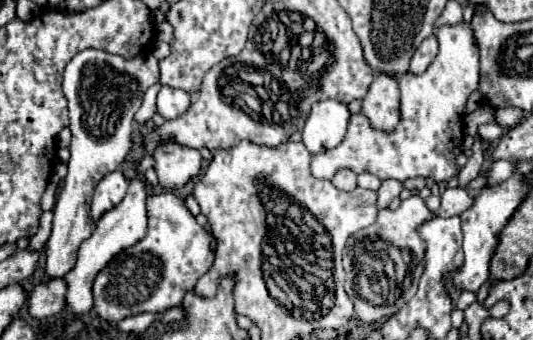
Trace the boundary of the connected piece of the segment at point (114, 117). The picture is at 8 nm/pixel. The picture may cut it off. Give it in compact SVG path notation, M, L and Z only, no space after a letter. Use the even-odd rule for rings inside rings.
M97 48L79 52L63 72L63 92L69 100L69 128L71 128L71 158L65 186L53 208L53 232L47 242L45 254L47 276L65 276L75 264L75 252L95 228L91 218L91 194L97 184L97 164L107 164L107 174L117 170L133 148L133 116L141 106L145 90L159 82L157 58L147 52L139 58L119 58Z

